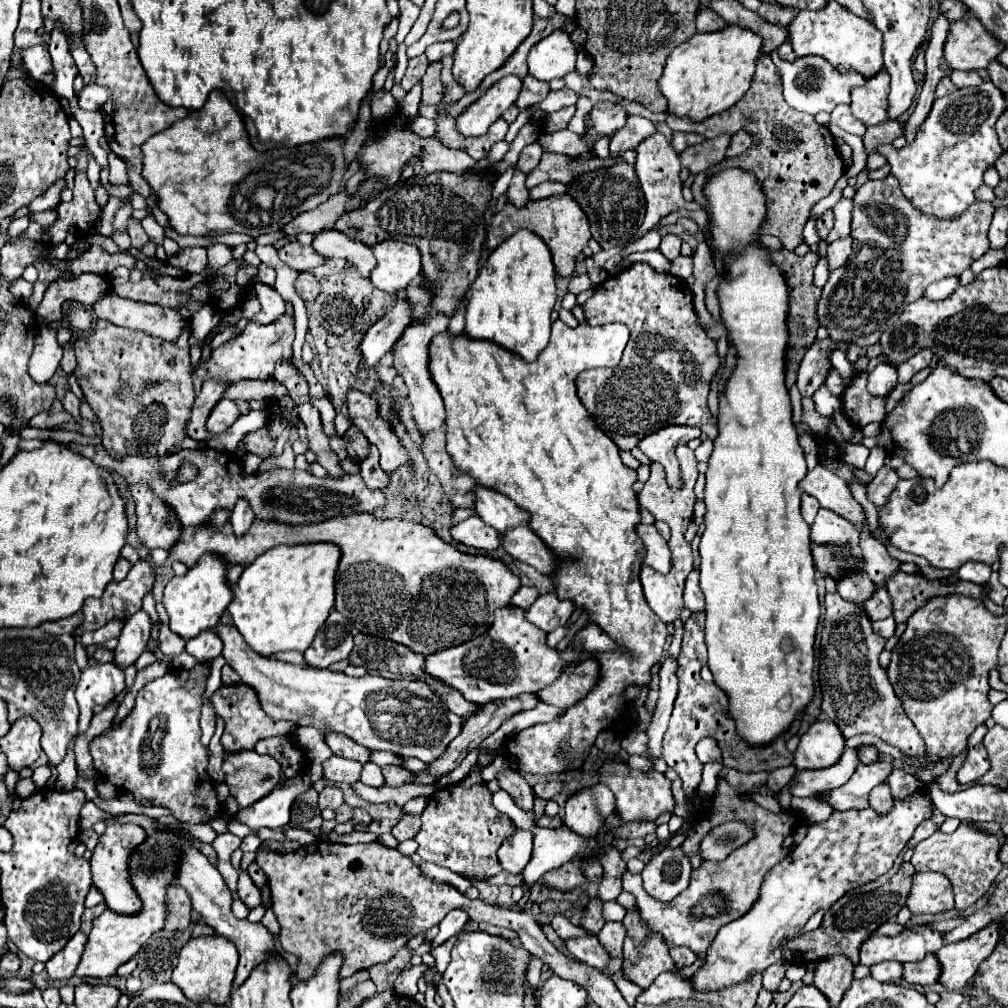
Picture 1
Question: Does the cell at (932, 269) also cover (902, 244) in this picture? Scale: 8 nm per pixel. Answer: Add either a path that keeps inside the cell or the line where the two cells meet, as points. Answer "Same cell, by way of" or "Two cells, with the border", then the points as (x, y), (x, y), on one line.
Same cell, by way of (922, 266)

